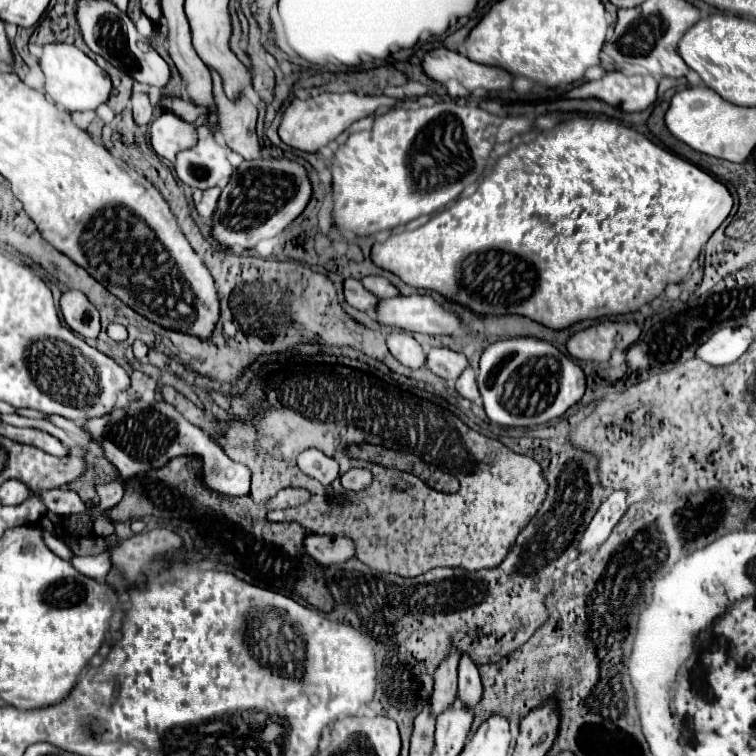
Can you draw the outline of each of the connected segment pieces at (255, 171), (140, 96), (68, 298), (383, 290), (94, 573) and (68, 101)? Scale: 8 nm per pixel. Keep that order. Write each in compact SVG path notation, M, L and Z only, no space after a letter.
M288 159L242 161L220 193L218 207L212 215L210 235L222 247L234 251L250 249L262 239L280 235L308 205L310 195L312 187L302 165Z
M132 89L132 111L134 111L134 119L138 125L146 127L148 121L152 119L152 101L144 91Z
M66 291L60 297L60 311L62 317L66 321L66 325L86 337L86 339L94 339L100 333L100 317L96 307L86 299L84 293L80 291Z
M370 275L370 277L364 277L360 283L362 283L372 295L376 295L378 299L386 299L386 297L398 295L398 289L396 289L388 279L384 279L384 277L374 277L374 275Z
M100 553L94 557L72 557L70 563L72 563L72 567L76 567L76 571L80 571L82 575L88 575L90 579L104 581L110 571L108 553Z
M50 43L44 45L44 53L40 57L40 67L46 75L46 97L54 103L66 107L70 113L74 111L94 111L98 105L110 99L112 83L108 73L98 67L86 53L68 43Z

